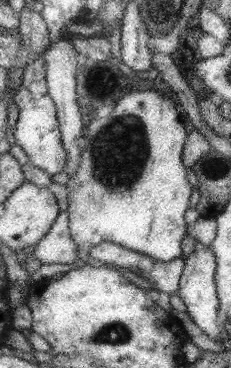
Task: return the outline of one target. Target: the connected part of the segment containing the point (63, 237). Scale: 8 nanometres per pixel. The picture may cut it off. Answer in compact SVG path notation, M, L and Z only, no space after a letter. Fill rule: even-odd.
M67 210L61 211L51 230L35 246L32 255L40 263L45 265L72 264L78 259L79 249L70 236L69 219L70 213Z

